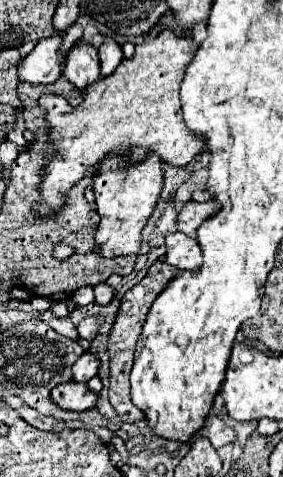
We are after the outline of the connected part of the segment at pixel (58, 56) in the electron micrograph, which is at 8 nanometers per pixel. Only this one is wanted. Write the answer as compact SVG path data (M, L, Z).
M54 33L48 39L38 41L34 51L18 65L18 75L28 83L54 83L62 75L66 51L62 49L62 35Z

